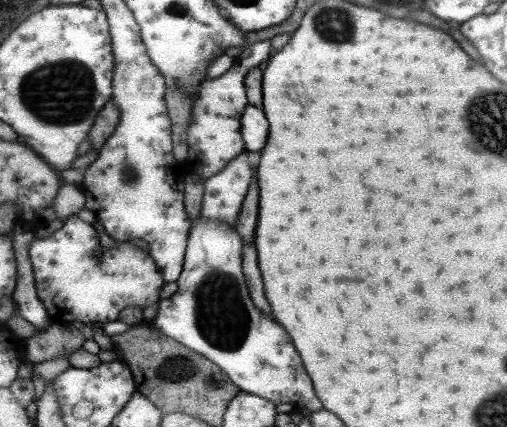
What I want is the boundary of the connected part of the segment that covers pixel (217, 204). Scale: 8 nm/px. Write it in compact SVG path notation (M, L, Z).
M241 151L217 175L204 180L201 217L233 225L237 223L254 175L247 151Z

